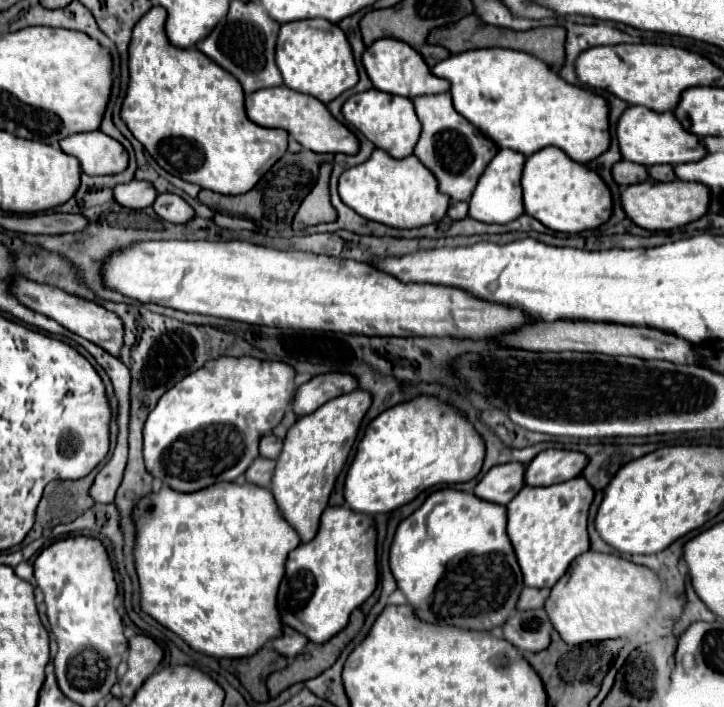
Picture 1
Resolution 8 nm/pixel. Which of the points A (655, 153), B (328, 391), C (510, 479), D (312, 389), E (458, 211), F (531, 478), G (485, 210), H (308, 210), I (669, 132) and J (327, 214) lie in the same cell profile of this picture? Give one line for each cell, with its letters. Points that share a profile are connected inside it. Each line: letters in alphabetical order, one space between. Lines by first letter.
A I
B D
C
E
F
G
H J

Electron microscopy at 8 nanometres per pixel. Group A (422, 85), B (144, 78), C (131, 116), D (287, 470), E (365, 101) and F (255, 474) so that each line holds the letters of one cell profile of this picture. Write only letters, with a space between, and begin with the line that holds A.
A
B C
D
E
F

